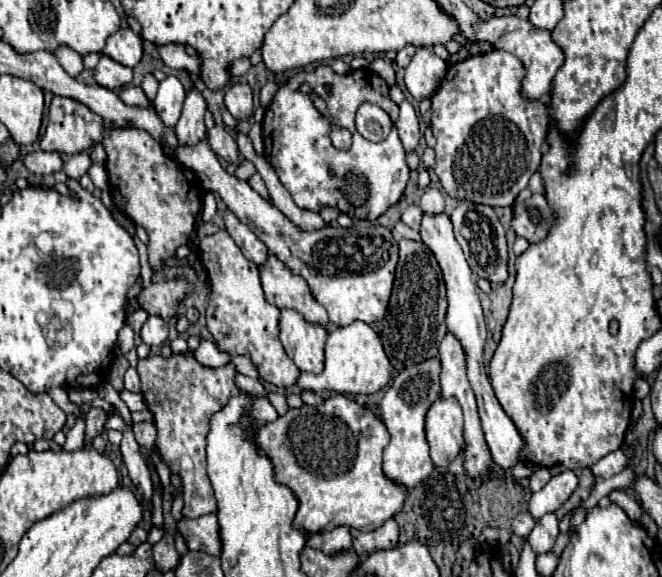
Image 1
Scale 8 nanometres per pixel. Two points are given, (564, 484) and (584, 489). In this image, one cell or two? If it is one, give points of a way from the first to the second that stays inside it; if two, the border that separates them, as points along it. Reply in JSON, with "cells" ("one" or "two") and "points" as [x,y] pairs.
{"cells":"two","points":[[555,512],[570,498],[570,495],[572,495],[572,493],[576,490],[576,487],[579,483],[579,477],[577,476],[578,473]]}

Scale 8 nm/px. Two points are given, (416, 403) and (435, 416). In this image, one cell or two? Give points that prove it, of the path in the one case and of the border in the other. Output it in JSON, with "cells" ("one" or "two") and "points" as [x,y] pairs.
{"cells":"two","points":[[435,468],[429,454],[429,445],[426,441],[425,418],[426,411],[430,408],[430,405],[439,398]]}

